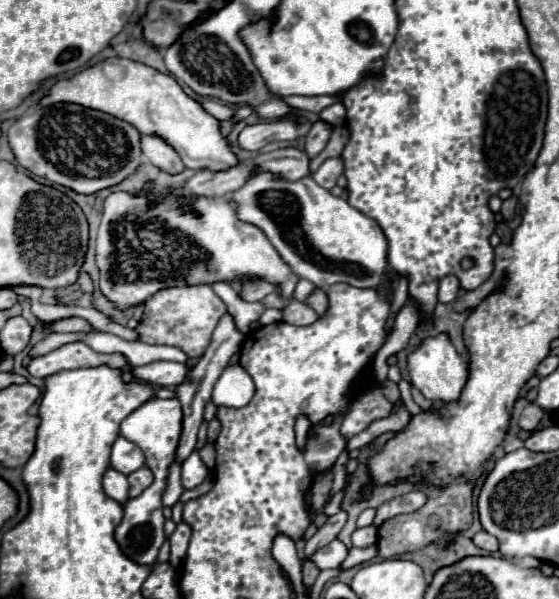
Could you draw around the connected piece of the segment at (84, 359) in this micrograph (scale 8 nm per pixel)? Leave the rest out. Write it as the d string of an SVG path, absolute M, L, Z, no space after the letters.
M68 343L44 357L36 357L28 363L28 373L32 377L48 377L62 369L76 369L76 367L96 367L100 363L108 363L110 367L124 367L126 359L120 353L102 355L92 351L84 343Z

